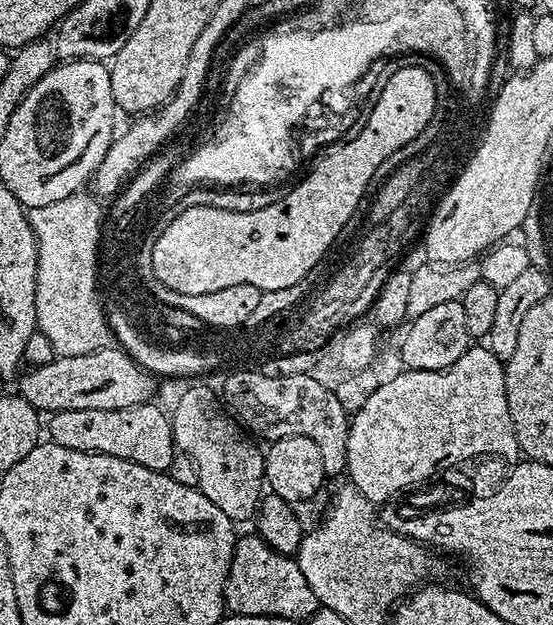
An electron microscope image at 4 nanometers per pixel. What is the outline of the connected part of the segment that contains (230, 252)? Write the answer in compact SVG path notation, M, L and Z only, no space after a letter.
M408 67L405 70L397 70L397 74L393 74L393 78L389 78L389 82L385 82L385 86L381 90L381 98L377 98L377 102L373 106L373 110L369 114L369 118L365 122L365 126L352 140L342 140L339 144L331 144L328 148L324 148L318 160L313 164L307 173L307 177L298 184L293 190L283 194L283 197L277 202L273 202L273 206L264 206L262 210L249 210L245 214L237 214L233 210L221 210L220 212L211 212L210 210L196 210L195 212L187 212L186 218L181 218L177 222L177 226L172 226L168 236L156 247L156 273L163 276L166 284L171 284L171 289L177 290L178 294L183 295L211 295L215 291L225 290L225 286L241 286L248 284L249 286L257 286L259 291L272 292L273 290L285 290L285 286L293 286L297 282L301 282L301 278L305 278L305 274L309 274L309 270L313 270L315 259L323 253L323 247L329 243L331 236L335 236L339 229L339 223L347 220L347 215L353 210L357 210L364 203L367 196L367 187L373 178L378 167L385 162L385 158L389 158L391 154L401 150L407 143L413 142L421 133L429 126L430 119L434 116L435 103L437 102L437 93L434 88L425 82L419 67Z

